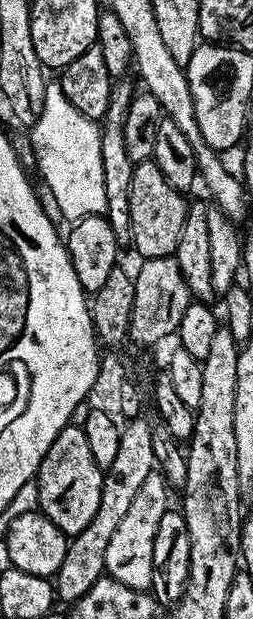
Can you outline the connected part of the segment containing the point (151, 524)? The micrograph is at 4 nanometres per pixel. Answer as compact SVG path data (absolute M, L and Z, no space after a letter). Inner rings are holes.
M153 472L146 476L142 488L134 495L134 501L130 503L130 509L126 516L122 516L114 537L106 547L106 564L104 565L107 577L126 584L126 588L147 591L152 584L154 572L154 536L158 536L158 524L164 513L170 509L168 502L170 489L165 477L160 472Z

